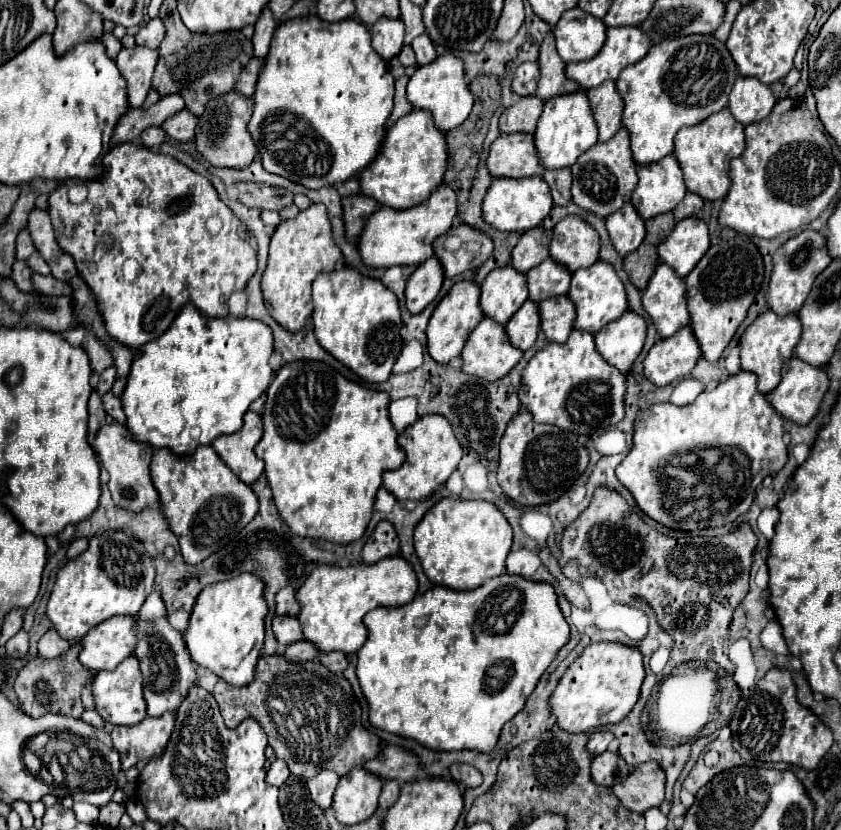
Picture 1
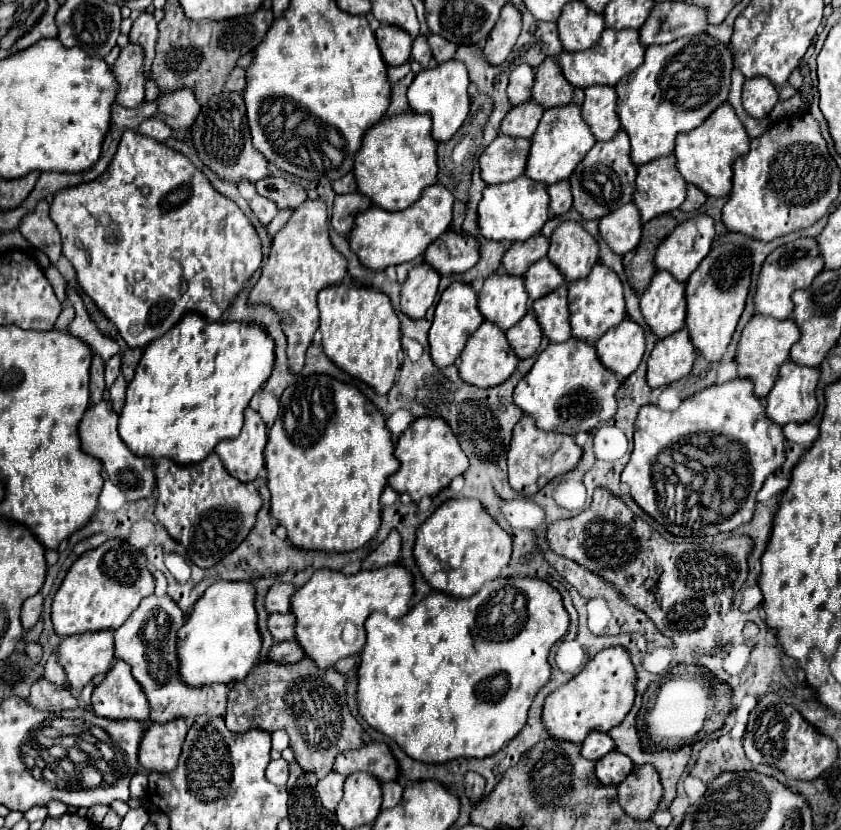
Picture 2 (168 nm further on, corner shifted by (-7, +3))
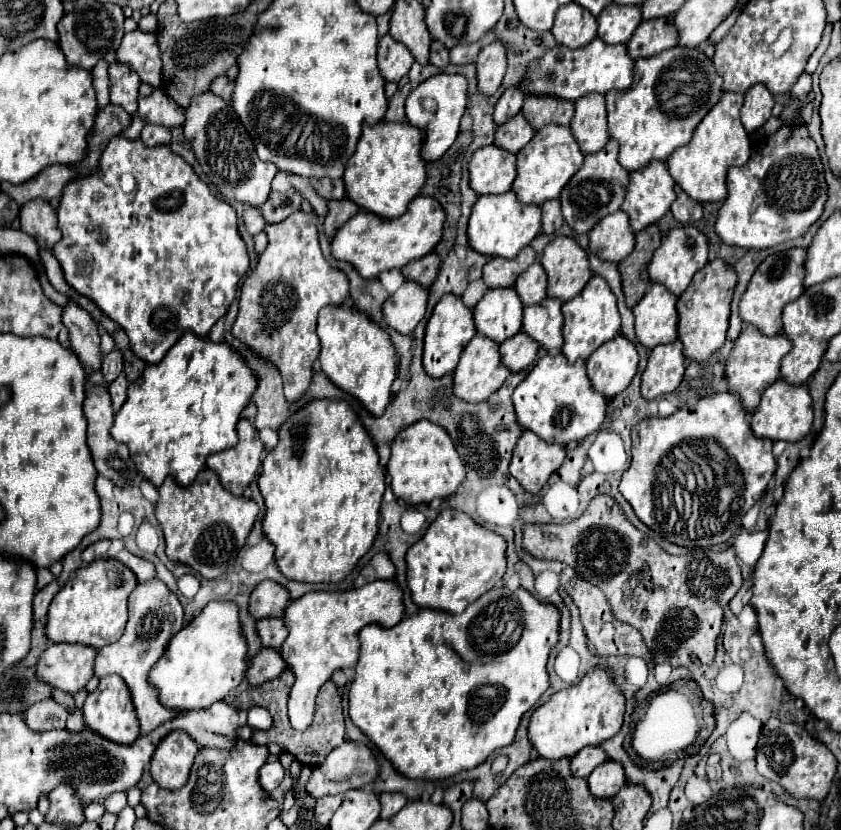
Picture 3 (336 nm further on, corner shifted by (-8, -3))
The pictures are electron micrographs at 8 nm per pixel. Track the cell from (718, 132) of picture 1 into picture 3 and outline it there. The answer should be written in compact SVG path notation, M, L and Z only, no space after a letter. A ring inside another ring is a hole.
M722 93L720 101L706 113L706 117L694 129L692 141L684 147L678 147L668 159L668 171L682 191L698 201L724 201L726 199L726 171L730 165L744 165L750 155L750 141L744 125L740 123L740 107L744 95L740 93Z

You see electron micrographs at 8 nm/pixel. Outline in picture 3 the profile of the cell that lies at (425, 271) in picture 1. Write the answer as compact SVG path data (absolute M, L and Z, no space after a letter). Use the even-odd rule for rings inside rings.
M404 281L402 287L396 293L392 293L382 305L386 325L402 335L412 333L426 313L426 301L426 289L410 285L410 281Z

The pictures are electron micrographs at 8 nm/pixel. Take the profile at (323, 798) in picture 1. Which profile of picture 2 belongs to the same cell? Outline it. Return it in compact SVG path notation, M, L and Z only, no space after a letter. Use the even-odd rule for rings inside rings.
M329 771L329 775L319 779L317 793L319 793L325 809L335 811L335 807L339 805L341 797L343 797L343 783L345 783L345 775L341 775L337 771Z

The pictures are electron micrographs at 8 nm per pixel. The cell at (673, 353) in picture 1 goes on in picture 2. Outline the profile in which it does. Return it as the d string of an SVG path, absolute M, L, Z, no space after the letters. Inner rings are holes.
M681 329L661 341L657 341L647 361L649 387L665 387L677 379L689 375L695 363L697 351L689 339L687 329Z

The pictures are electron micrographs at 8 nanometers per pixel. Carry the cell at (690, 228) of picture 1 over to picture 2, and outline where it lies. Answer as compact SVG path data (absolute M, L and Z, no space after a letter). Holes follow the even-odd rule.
M695 215L675 227L675 231L657 249L657 267L667 269L675 279L687 281L697 265L711 251L715 237L713 219L709 215Z

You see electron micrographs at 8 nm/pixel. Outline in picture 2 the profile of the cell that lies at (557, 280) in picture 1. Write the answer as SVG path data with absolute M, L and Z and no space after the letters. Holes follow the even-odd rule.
M547 257L529 267L529 277L525 273L525 287L531 301L549 295L563 283L565 283L565 275L561 275L561 271Z

